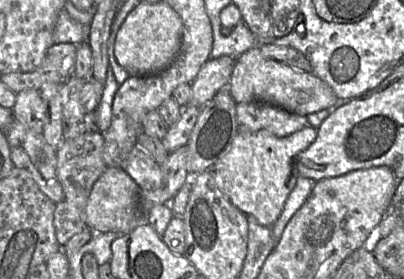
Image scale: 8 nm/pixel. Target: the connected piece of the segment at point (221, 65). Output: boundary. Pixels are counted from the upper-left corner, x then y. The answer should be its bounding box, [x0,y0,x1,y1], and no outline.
[188,56,234,108]

